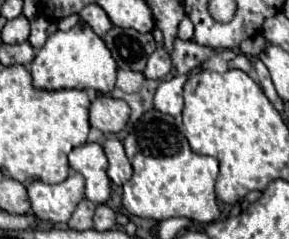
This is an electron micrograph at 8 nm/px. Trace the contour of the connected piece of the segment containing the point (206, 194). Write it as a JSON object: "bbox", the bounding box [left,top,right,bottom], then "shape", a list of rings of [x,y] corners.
{"bbox":[122,109,220,223],"shape":[[[156,109],[146,111],[124,139],[124,149],[134,167],[134,175],[124,183],[122,191],[122,205],[130,215],[154,221],[188,217],[196,223],[214,223],[220,219],[214,193],[218,161],[208,155],[192,153],[172,115],[164,115]]]}

